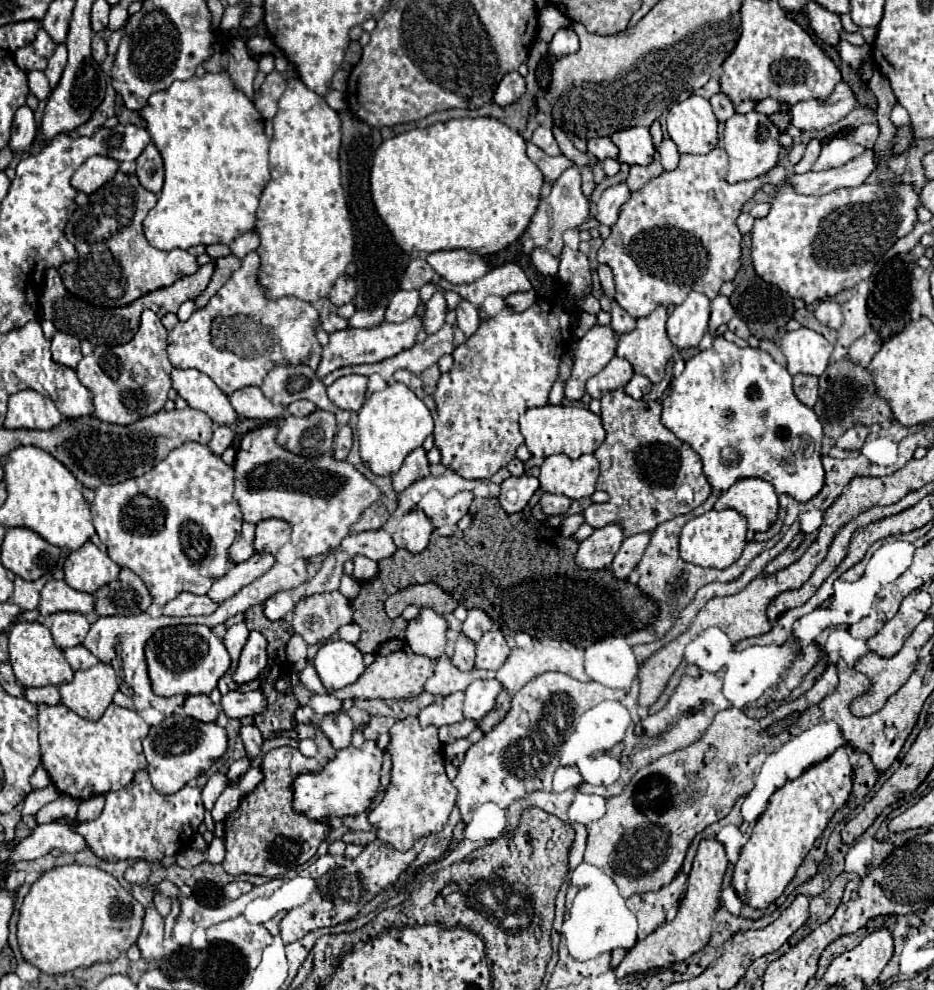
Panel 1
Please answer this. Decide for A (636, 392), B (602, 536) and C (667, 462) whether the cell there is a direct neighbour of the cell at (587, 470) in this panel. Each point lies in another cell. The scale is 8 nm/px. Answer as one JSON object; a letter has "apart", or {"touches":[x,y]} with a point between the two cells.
{"A":"apart","B":"apart","C":{"touches":[599,469]}}

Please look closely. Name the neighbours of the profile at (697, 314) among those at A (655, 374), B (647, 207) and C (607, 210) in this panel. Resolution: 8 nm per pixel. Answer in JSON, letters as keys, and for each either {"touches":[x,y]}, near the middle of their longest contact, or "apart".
{"A":{"touches":[666,332]},"B":{"touches":[688,294]},"C":"apart"}

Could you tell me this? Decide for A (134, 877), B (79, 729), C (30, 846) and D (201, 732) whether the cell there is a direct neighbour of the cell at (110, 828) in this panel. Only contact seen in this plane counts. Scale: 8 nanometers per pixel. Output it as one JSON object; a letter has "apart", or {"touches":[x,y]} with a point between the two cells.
{"A":{"touches":[141,859]},"B":{"touches":[127,783]},"C":{"touches":[81,834]},"D":{"touches":[163,793]}}

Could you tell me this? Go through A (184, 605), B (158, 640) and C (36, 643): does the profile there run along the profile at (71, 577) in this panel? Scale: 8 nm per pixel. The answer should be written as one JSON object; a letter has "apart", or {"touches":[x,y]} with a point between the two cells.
{"A":"apart","B":"apart","C":"apart"}

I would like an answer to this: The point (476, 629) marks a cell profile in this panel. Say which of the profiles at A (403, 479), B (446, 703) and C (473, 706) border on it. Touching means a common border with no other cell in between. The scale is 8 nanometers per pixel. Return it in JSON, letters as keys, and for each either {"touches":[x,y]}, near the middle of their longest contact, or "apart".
{"A":"apart","B":"apart","C":"apart"}

